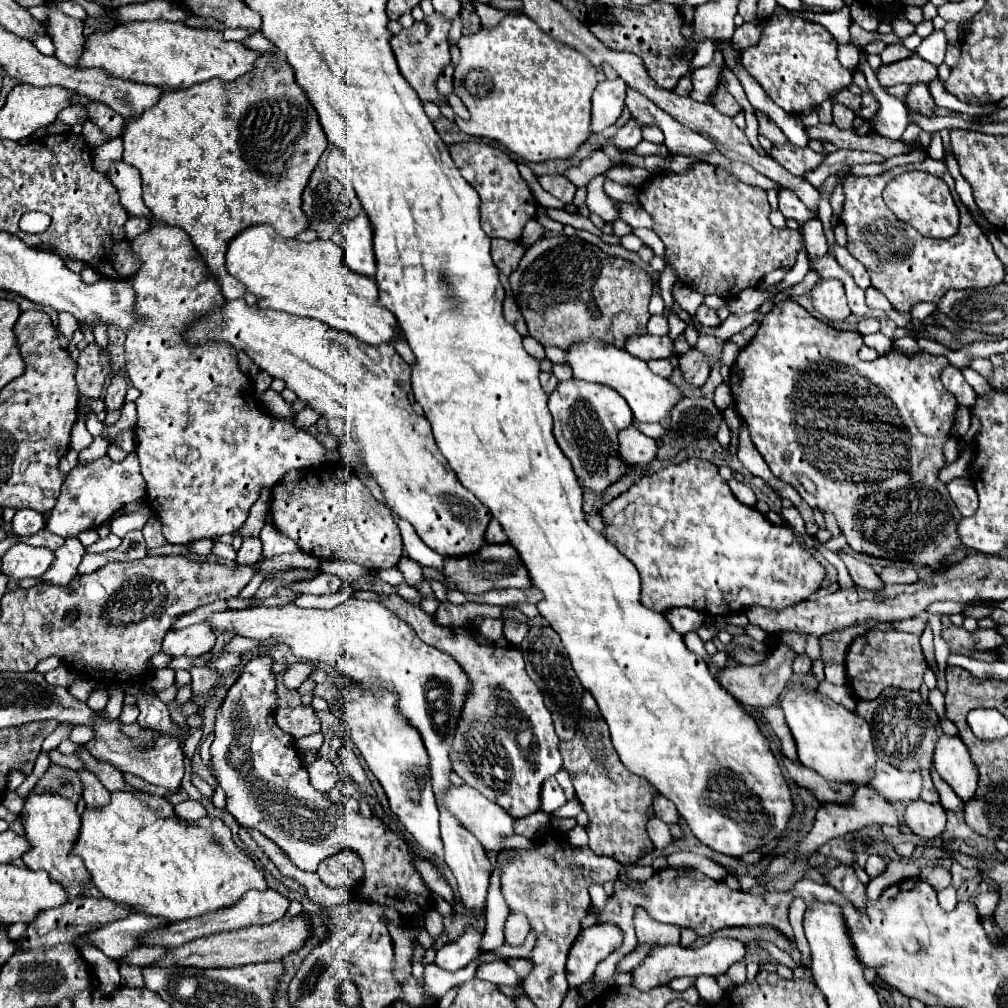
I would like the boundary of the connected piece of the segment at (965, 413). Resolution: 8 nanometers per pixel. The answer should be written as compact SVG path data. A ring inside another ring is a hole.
M959 407L959 411L957 411L957 419L955 419L953 437L955 437L955 435L957 435L957 437L963 437L963 435L967 433L969 425L971 425L971 413L969 413L969 409L967 409L967 407Z

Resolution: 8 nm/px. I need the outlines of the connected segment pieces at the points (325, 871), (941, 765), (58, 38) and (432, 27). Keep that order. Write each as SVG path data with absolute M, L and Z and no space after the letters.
M347 849L347 851L339 851L327 857L325 861L321 861L317 875L327 887L353 889L361 885L363 871L365 869L363 869L361 859L355 853L351 853L351 849Z
M943 733L935 745L933 755L935 771L943 781L951 785L951 789L967 803L977 789L977 769L969 757L967 747L957 735Z
M49 5L49 19L47 19L47 33L55 45L55 57L67 65L77 67L81 53L83 53L83 21L67 17L53 5Z
M433 13L431 17L425 17L423 21L415 21L413 27L403 29L401 33L391 37L391 49L397 57L397 65L401 69L401 75L417 91L417 95L423 103L429 103L429 101L435 105L447 103L447 97L437 91L437 79L439 79L441 71L451 61L451 55L449 55L451 45L447 41L449 29L451 29L451 19L447 19L441 13Z

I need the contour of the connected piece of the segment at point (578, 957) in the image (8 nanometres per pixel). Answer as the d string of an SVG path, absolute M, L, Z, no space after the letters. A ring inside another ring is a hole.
M601 923L587 929L581 929L577 935L569 959L567 959L567 981L571 987L579 987L587 983L595 967L617 947L621 947L623 933L613 923Z

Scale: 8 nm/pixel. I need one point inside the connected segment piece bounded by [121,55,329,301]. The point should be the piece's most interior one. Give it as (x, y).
(218, 157)

